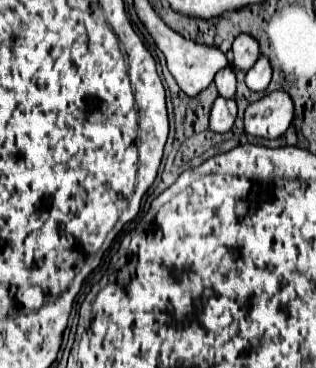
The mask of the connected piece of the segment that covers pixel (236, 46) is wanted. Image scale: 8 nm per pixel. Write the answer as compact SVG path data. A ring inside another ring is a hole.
M241 33L235 41L233 41L233 65L231 69L239 69L239 71L249 71L255 61L259 59L259 43L251 37Z

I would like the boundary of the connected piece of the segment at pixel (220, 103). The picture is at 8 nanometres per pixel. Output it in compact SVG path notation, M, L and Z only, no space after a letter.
M217 97L209 115L209 129L213 133L227 133L235 123L235 115L237 115L237 103L233 99Z

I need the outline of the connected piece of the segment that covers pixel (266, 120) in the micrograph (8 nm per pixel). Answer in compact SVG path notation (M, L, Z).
M273 91L245 109L245 133L253 137L281 137L291 121L293 101L285 91Z

